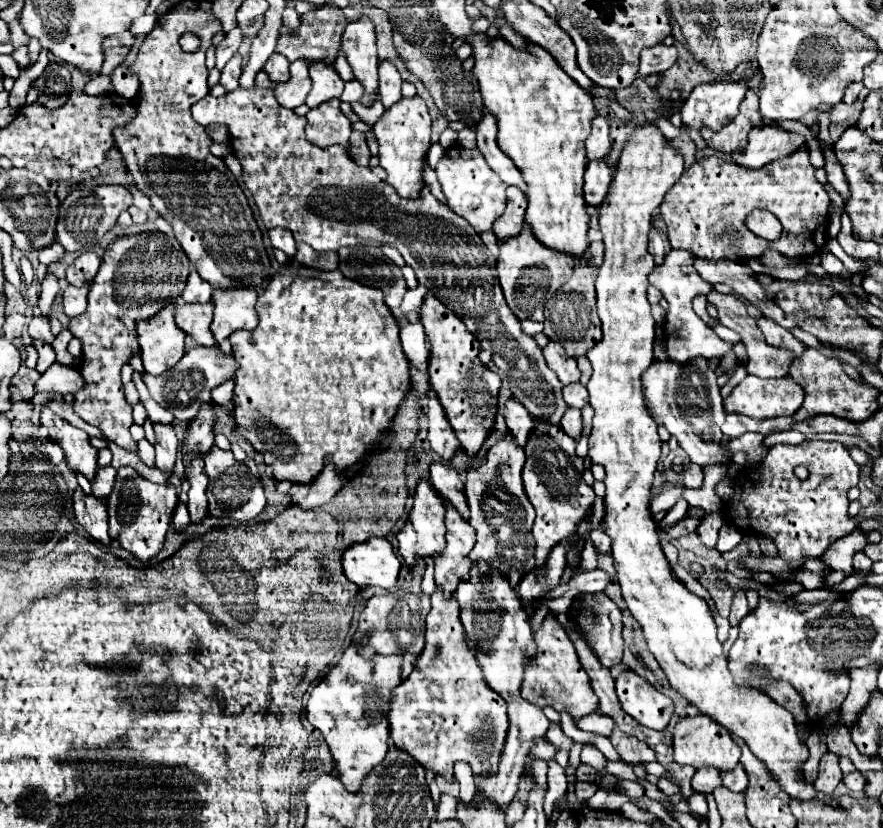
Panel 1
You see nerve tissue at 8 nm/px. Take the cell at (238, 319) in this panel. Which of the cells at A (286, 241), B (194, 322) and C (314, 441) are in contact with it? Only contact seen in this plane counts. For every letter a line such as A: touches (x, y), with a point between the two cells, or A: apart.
A: apart
B: touches (211, 323)
C: touches (258, 318)

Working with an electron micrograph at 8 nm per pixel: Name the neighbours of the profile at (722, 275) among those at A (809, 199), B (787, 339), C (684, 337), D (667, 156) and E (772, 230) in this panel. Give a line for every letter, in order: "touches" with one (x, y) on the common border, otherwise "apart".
A: touches (721, 259)
B: touches (776, 322)
C: touches (699, 272)
D: apart
E: apart

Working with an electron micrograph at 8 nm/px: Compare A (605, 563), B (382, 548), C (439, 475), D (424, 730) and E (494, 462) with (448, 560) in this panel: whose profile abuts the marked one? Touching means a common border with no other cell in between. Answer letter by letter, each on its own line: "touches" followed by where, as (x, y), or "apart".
A: apart
B: apart
C: touches (457, 510)
D: touches (443, 591)
E: touches (474, 541)

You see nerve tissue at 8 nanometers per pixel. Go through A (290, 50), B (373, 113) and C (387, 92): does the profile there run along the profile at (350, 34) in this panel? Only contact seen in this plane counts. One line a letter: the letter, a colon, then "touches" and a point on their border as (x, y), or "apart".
A: touches (342, 34)
B: touches (368, 105)
C: touches (378, 80)

